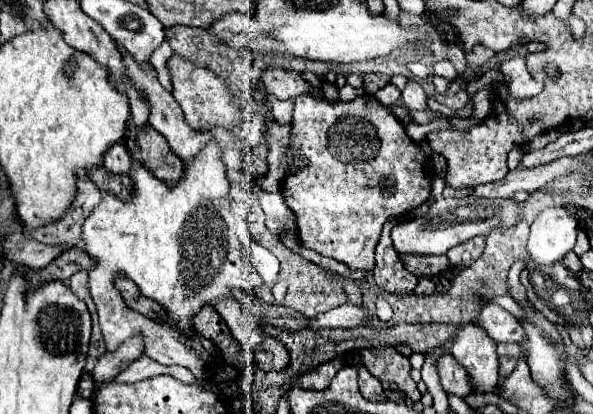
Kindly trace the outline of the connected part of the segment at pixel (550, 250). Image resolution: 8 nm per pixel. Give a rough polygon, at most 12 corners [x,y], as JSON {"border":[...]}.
{"border":[[565,208],[543,210],[527,252],[537,264],[573,250],[577,220]]}

